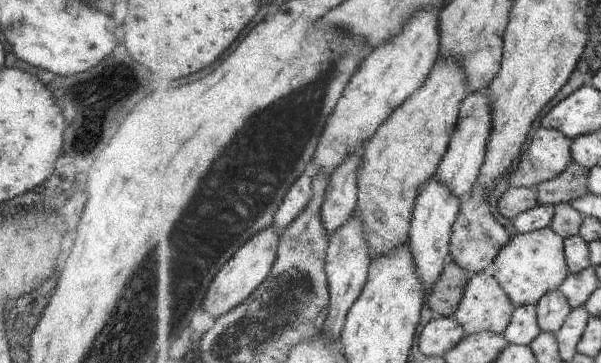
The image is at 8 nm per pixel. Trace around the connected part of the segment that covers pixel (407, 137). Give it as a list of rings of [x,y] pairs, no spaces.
[[[442,57],[431,72],[424,86],[413,94],[390,118],[365,146],[363,164],[359,168],[359,207],[357,212],[363,215],[367,224],[367,238],[371,242],[371,260],[381,255],[392,255],[393,251],[410,244],[415,204],[423,189],[436,178],[440,165],[451,148],[459,126],[463,102],[469,96],[471,79],[461,64],[459,57]]]

